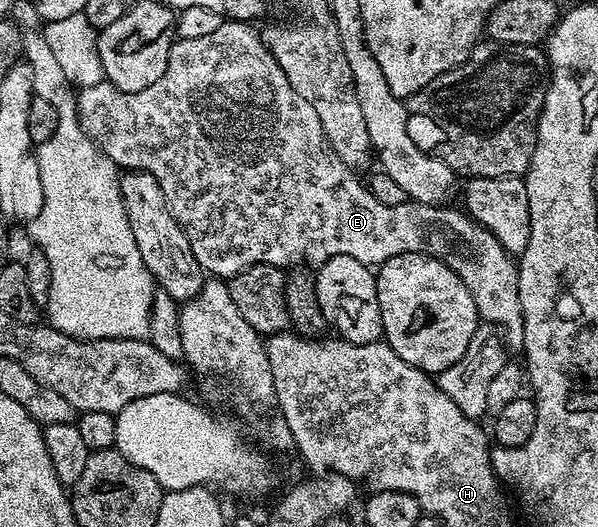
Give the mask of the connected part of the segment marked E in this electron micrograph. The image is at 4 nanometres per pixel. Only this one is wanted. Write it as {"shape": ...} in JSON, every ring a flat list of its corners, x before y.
{"shape":[[226,20,220,26,220,30,207,34,204,38,188,38,187,40,175,39,170,45,168,54,168,70,148,90,136,90,125,92,115,84,101,82,88,86,77,93,79,121,88,134,88,138,112,162,117,164,119,169,131,172,147,172,160,184,164,197,176,222,187,234,191,242,192,252,195,254,196,262,203,273,214,278,229,278,242,272,248,266,257,264,271,264,283,270,291,266,302,266,311,264,317,266,328,262,328,258,347,256,356,258,356,262,367,266,380,266,388,258,396,258,396,254,412,254,419,252,425,256,435,256,440,262,444,262,454,273,462,279,464,286,472,294,476,302,476,310,479,317,487,325,504,333,504,343,507,349,518,350,522,347,524,338,524,318,520,310,520,290,518,289,518,266,512,259,510,253,504,251,500,242,481,224,471,220,465,211,450,208,451,206,439,206,436,204,415,204,407,202,400,206,384,206,384,202,376,202,376,198,370,192,365,183,358,181,359,173,350,168,330,149,326,142,326,135,320,126,320,117,316,115,316,106,312,106,296,90,292,90,292,82,284,74,284,70,276,62,276,58,266,49,259,29,251,26,244,20]]}

